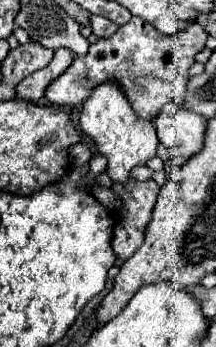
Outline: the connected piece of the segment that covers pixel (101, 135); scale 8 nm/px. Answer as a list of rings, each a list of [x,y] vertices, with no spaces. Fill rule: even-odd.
[[[105,81],[99,87],[95,87],[91,95],[83,101],[81,129],[95,141],[97,151],[109,159],[107,173],[115,183],[125,185],[125,181],[129,181],[129,171],[133,167],[145,165],[147,159],[157,155],[159,139],[157,139],[153,121],[147,121],[135,115],[123,89],[113,81]]]

